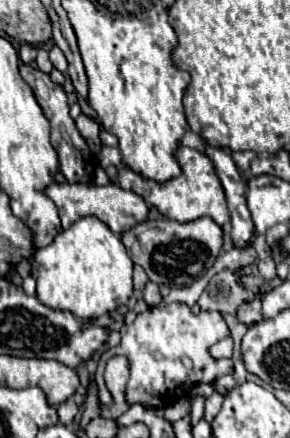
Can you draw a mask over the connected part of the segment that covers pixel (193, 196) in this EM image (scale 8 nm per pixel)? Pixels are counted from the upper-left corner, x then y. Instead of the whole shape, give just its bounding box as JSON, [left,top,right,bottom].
[100,146,230,226]

